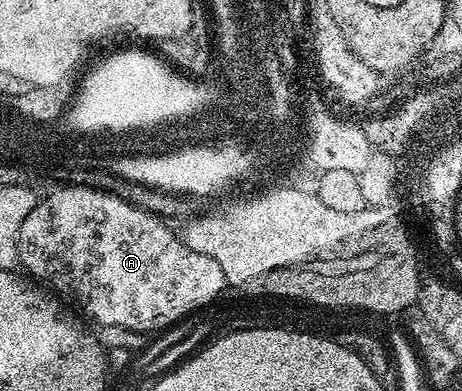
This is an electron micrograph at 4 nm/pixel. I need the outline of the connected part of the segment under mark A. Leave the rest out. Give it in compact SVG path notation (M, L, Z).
M66 184L54 189L46 199L43 197L36 202L20 226L18 261L31 279L47 282L42 284L51 291L59 290L54 292L67 303L75 302L92 321L98 322L99 327L119 325L143 332L162 330L188 317L193 310L204 309L227 289L220 264L216 264L212 256L192 252L175 231L173 234L169 230L171 227L163 219L90 186Z

